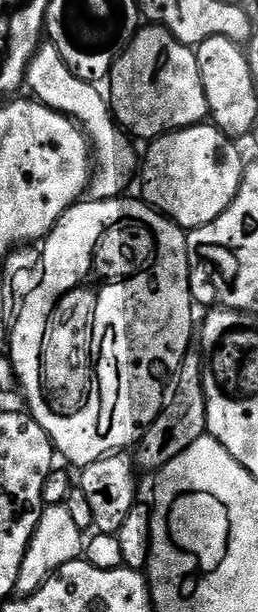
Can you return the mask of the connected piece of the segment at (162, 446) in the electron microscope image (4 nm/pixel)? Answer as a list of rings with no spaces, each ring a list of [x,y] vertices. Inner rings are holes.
[[[190,352],[181,359],[181,369],[176,375],[176,378],[178,377],[177,391],[174,394],[172,391],[168,395],[161,413],[145,431],[136,447],[135,462],[142,471],[144,471],[143,469],[164,471],[165,465],[178,458],[187,448],[191,448],[191,444],[195,444],[195,440],[206,437],[207,404],[201,379],[202,365],[203,359],[197,352]]]

